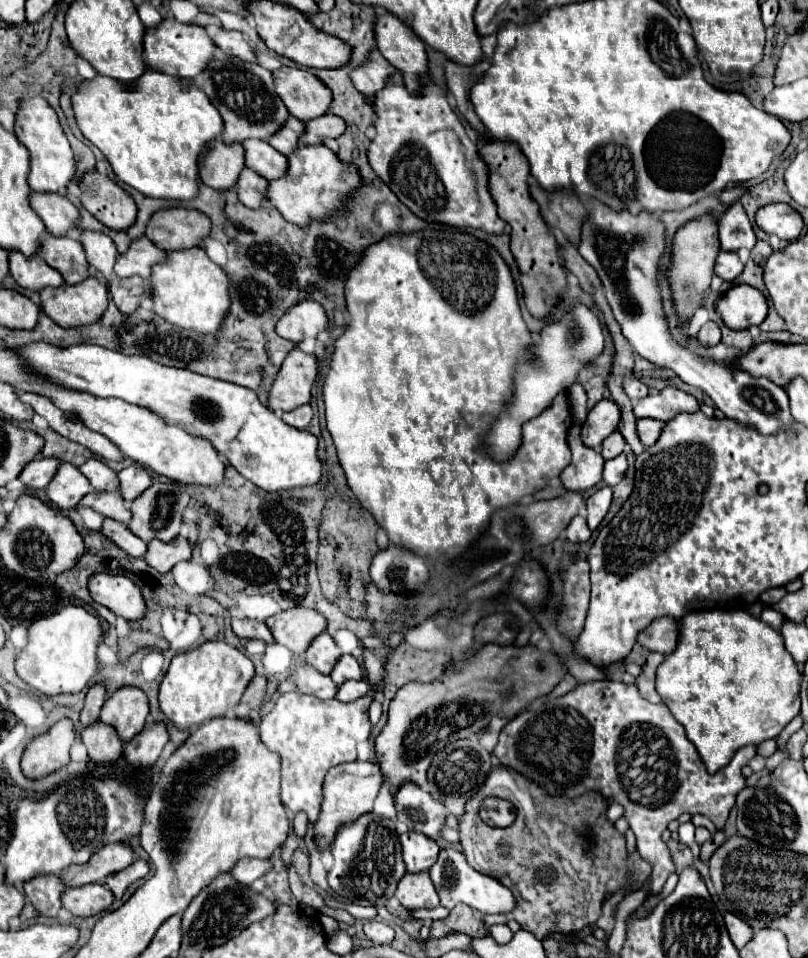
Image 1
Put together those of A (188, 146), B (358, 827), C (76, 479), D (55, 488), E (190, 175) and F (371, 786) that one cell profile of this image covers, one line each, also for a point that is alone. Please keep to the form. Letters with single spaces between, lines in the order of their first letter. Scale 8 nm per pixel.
A E
B
C D
F

